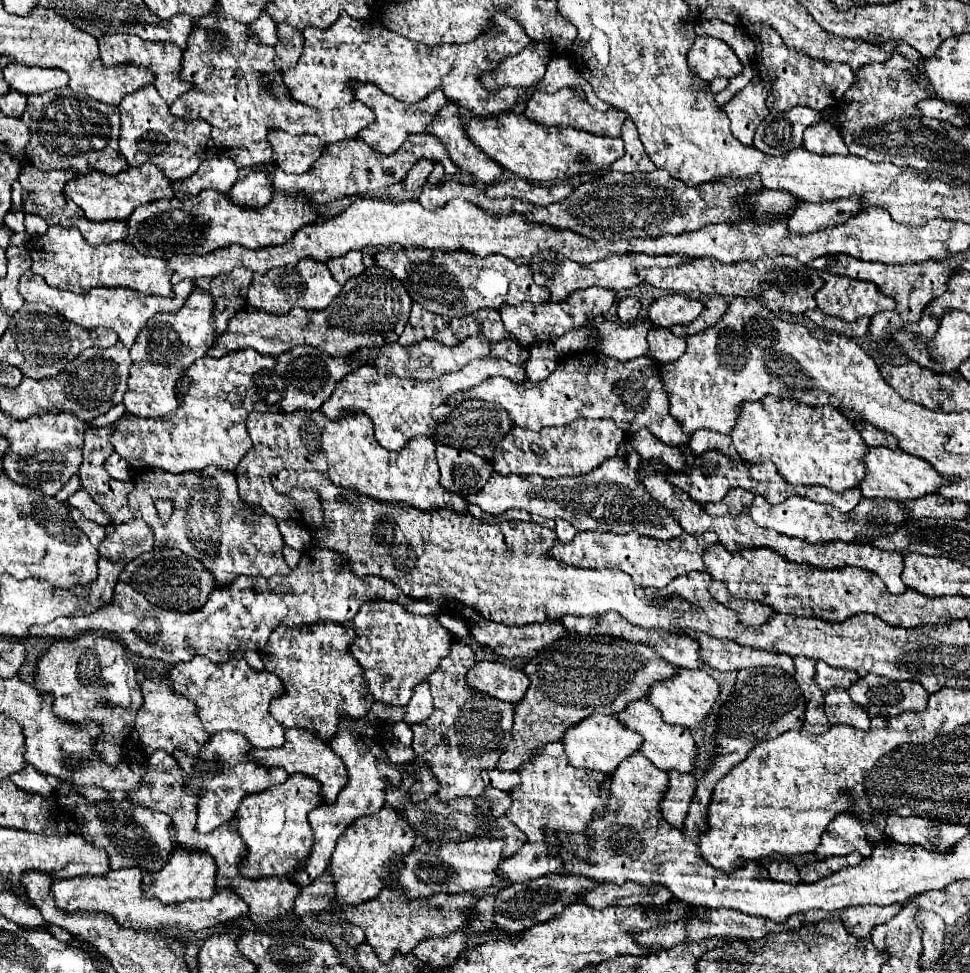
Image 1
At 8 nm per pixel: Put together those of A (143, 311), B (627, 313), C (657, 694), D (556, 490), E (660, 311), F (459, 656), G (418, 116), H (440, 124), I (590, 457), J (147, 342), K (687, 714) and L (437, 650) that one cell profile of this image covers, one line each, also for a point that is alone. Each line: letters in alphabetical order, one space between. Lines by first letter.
A
B
C K
D
E
F
G
H
I
J
L

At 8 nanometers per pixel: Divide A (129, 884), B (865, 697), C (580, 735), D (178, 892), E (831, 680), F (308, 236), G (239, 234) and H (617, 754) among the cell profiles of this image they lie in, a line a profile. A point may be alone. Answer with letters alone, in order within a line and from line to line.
A
B
C H
D
E
F
G

